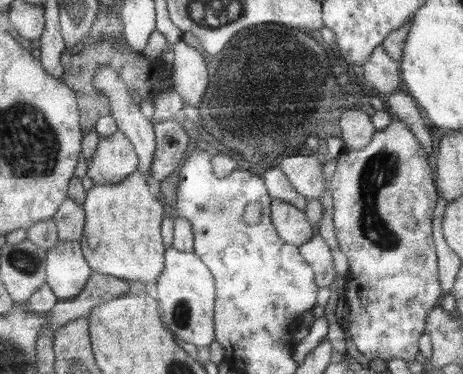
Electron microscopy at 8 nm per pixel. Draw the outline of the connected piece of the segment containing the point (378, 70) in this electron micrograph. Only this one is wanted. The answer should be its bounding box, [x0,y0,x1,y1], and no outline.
[361,45,403,98]

